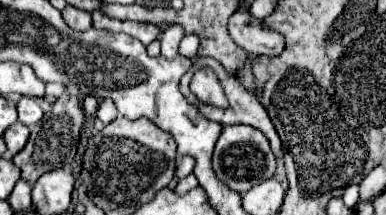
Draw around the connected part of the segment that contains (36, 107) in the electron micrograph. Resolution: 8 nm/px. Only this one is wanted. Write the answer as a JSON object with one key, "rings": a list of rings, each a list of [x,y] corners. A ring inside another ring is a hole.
{"rings":[[[22,96],[16,104],[16,110],[18,110],[18,120],[26,126],[32,126],[32,124],[40,122],[40,118],[42,118],[42,108],[36,98]]]}

